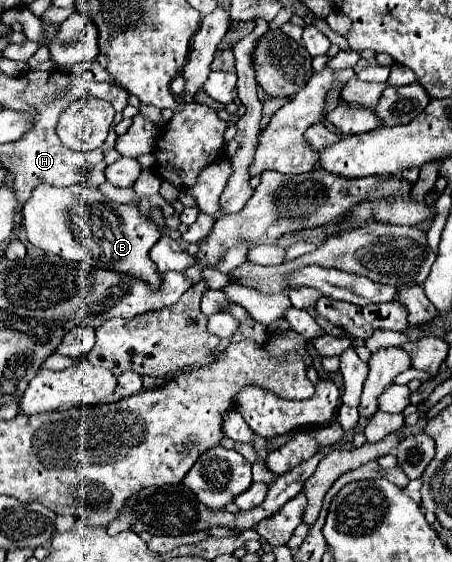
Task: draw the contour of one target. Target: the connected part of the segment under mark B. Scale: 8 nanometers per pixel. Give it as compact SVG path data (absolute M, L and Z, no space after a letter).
M86 182L66 188L38 184L22 206L22 226L28 240L44 252L58 254L66 260L86 262L88 266L96 268L130 272L132 276L148 282L152 288L158 288L160 284L160 274L156 272L148 252L162 234L134 202L120 204L108 200L98 188L92 188Z

